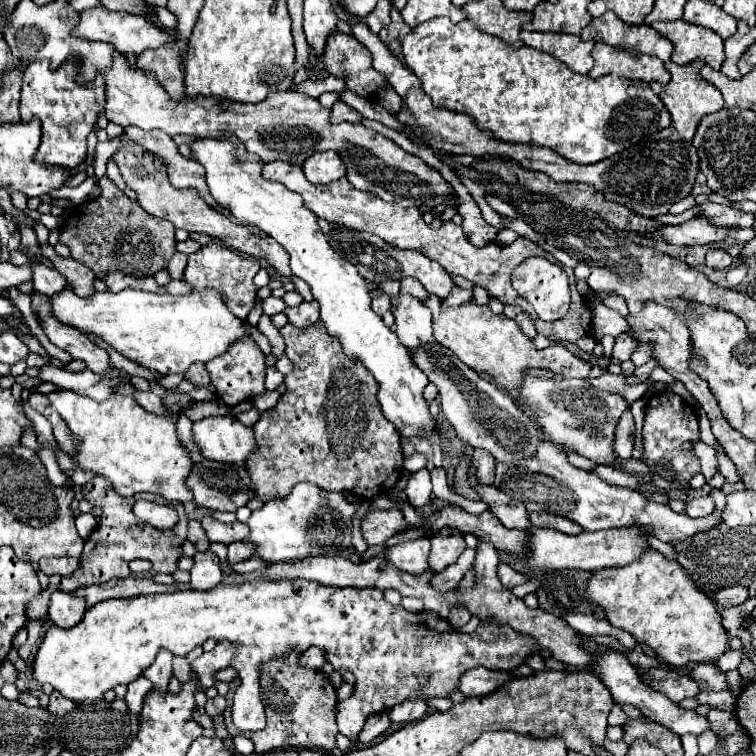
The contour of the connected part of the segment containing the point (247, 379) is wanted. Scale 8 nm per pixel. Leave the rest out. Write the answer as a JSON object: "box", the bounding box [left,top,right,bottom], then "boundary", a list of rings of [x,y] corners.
{"box":[206,339,266,407],"boundary":[[[242,339],[242,341],[232,343],[230,349],[222,357],[208,361],[206,369],[210,373],[212,383],[216,385],[218,399],[228,407],[236,407],[238,403],[242,403],[246,399],[254,399],[266,391],[266,387],[264,387],[264,377],[266,377],[264,353],[258,349],[258,345],[252,339]]]}

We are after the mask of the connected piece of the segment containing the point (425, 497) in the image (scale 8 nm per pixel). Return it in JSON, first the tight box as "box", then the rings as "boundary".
{"box":[404,469,432,509],"boundary":[[[420,469],[416,473],[410,475],[406,489],[404,489],[408,501],[418,509],[430,503],[430,495],[432,495],[432,483],[430,483],[430,473],[426,469]]]}

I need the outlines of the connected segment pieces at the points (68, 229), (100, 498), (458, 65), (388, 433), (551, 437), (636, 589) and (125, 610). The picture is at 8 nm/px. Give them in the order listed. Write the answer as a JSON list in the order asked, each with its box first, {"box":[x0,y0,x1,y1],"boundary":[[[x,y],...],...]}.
[{"box":[60,175,176,279],"boundary":[[[106,175],[98,181],[98,185],[102,189],[100,199],[86,201],[86,203],[74,207],[72,213],[68,213],[62,223],[60,243],[64,243],[70,249],[72,259],[90,267],[96,273],[96,279],[104,279],[112,271],[122,271],[130,277],[148,277],[148,275],[158,273],[160,269],[166,269],[170,257],[176,251],[174,225],[166,219],[158,219],[158,217],[148,215],[136,201],[128,201],[128,197]]]},{"box":[26,477,188,619],"boundary":[[[94,477],[90,483],[86,483],[82,487],[82,493],[94,507],[100,507],[100,511],[102,511],[100,523],[84,543],[84,553],[80,557],[78,569],[68,577],[52,575],[48,589],[42,591],[28,604],[26,615],[30,619],[43,617],[48,612],[50,595],[56,589],[76,591],[80,587],[106,583],[110,579],[130,577],[132,573],[130,573],[129,563],[132,559],[148,559],[152,563],[150,572],[152,575],[174,573],[178,569],[178,559],[182,557],[182,543],[186,539],[186,525],[188,525],[184,505],[180,505],[180,503],[174,505],[174,509],[178,511],[178,523],[172,529],[156,529],[156,527],[140,521],[132,513],[132,505],[134,505],[136,497],[120,497],[118,493],[114,493],[114,487],[110,485],[110,481],[106,481],[106,477]]]},{"box":[402,17,672,163],"boundary":[[[446,17],[430,19],[414,27],[404,37],[402,51],[406,65],[422,81],[422,89],[434,101],[434,105],[472,115],[482,131],[488,129],[502,141],[550,147],[574,163],[598,163],[654,135],[654,131],[658,133],[672,127],[670,113],[666,113],[662,99],[650,89],[648,83],[624,79],[614,73],[598,79],[574,73],[562,61],[556,61],[556,57],[540,49],[526,45],[514,49],[502,39],[486,35],[468,19],[460,23],[452,23]]]},{"box":[246,321,404,501],"boundary":[[[322,321],[306,329],[286,323],[280,329],[280,335],[284,337],[286,357],[294,363],[294,369],[286,375],[286,391],[278,405],[264,411],[252,427],[258,449],[246,461],[246,469],[252,473],[256,497],[262,501],[286,497],[290,489],[302,481],[326,491],[348,491],[358,499],[376,499],[390,493],[404,471],[404,455],[400,447],[400,433],[394,425],[390,425],[390,421],[386,421],[386,417],[382,417],[382,409],[378,409],[378,385],[374,385],[374,377],[370,377],[358,361],[350,361],[346,353],[342,353],[340,341],[326,333]]]},{"box":[518,375,628,471],"boundary":[[[526,375],[524,381],[520,383],[518,399],[534,413],[536,425],[542,431],[546,441],[558,445],[564,451],[572,451],[586,459],[592,459],[600,465],[606,465],[606,467],[612,467],[618,471],[626,471],[618,465],[618,455],[614,453],[614,429],[618,425],[618,417],[622,417],[622,413],[628,409],[628,403],[618,393],[614,395],[614,393],[596,389],[588,383],[588,379],[562,379],[556,383],[554,379],[540,379],[540,377]]]},{"box":[586,549,728,665],"boundary":[[[654,549],[644,553],[628,567],[596,571],[588,581],[586,599],[606,611],[606,619],[612,623],[612,627],[632,633],[638,643],[648,643],[664,661],[672,665],[688,665],[692,661],[708,659],[718,661],[728,651],[728,633],[722,627],[722,619],[714,603],[702,591],[696,589],[694,581],[678,563],[664,559],[664,555]]]},{"box":[32,579,540,739],"boundary":[[[304,579],[256,581],[246,585],[218,585],[208,591],[176,591],[160,595],[142,595],[132,599],[102,601],[86,609],[78,625],[70,629],[58,629],[56,625],[52,625],[46,631],[42,645],[34,655],[32,677],[40,685],[50,685],[74,703],[92,703],[94,699],[102,697],[108,689],[114,689],[118,683],[128,685],[136,677],[140,677],[154,661],[158,649],[164,647],[170,649],[174,655],[188,655],[208,637],[214,637],[216,641],[228,639],[236,645],[236,653],[230,665],[238,671],[242,683],[234,693],[232,723],[240,731],[260,731],[266,727],[264,705],[260,701],[262,663],[270,661],[272,657],[284,657],[290,651],[304,653],[312,645],[324,649],[326,663],[330,663],[334,669],[348,667],[356,677],[350,701],[338,703],[336,709],[338,731],[348,739],[358,737],[370,715],[388,711],[396,703],[408,701],[410,697],[428,701],[458,691],[458,677],[472,667],[482,665],[498,671],[512,671],[518,665],[522,665],[526,657],[540,651],[538,645],[534,645],[532,637],[514,633],[514,629],[510,629],[508,625],[490,625],[490,621],[482,621],[476,631],[460,633],[448,621],[442,621],[442,617],[434,617],[434,613],[410,613],[402,605],[386,603],[382,599],[380,589],[326,587]]]}]

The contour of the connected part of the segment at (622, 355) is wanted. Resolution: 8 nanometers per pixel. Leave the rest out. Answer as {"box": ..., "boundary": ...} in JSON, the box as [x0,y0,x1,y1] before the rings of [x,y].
{"box":[612,333,636,361],"boundary":[[[622,333],[616,337],[614,353],[612,353],[616,361],[628,361],[634,351],[636,351],[636,339],[632,339],[628,333]]]}

